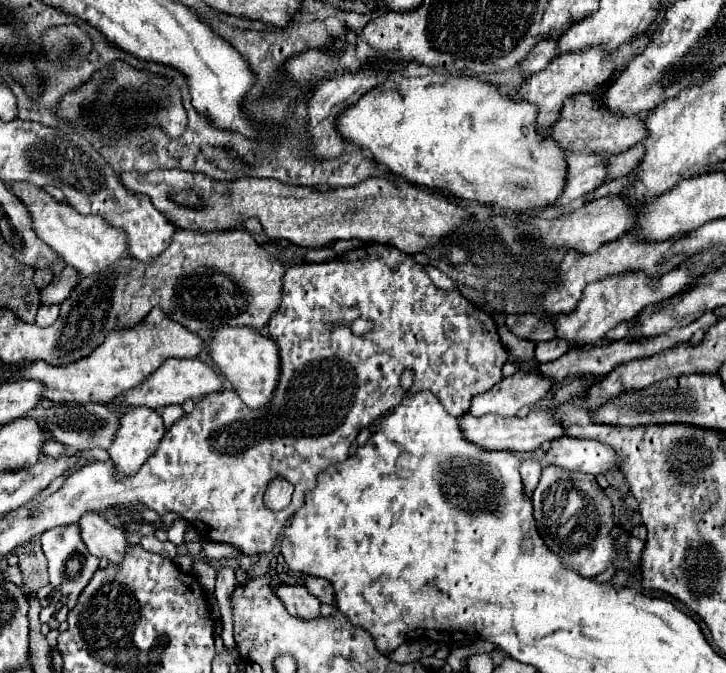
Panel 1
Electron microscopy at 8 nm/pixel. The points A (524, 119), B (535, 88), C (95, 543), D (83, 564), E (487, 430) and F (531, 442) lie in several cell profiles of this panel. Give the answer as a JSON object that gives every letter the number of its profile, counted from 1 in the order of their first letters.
{"A":1,"B":2,"C":3,"D":4,"E":5,"F":5}

